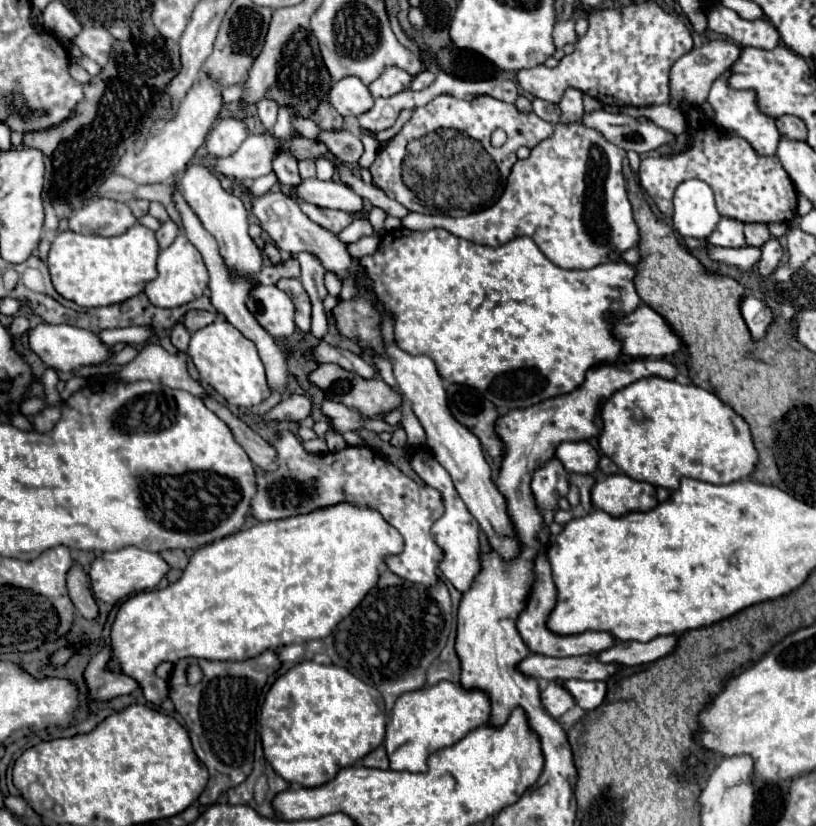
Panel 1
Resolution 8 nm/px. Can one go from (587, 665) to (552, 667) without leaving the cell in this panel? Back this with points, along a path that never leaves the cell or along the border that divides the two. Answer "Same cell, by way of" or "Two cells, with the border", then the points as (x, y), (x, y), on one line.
Same cell, by way of (569, 672)

